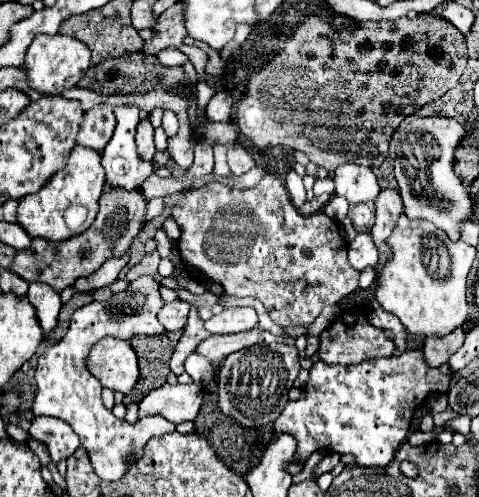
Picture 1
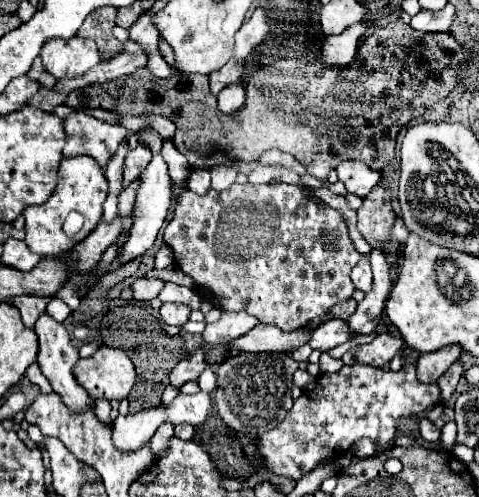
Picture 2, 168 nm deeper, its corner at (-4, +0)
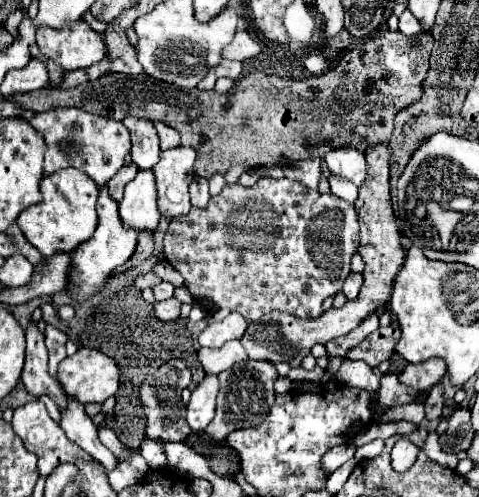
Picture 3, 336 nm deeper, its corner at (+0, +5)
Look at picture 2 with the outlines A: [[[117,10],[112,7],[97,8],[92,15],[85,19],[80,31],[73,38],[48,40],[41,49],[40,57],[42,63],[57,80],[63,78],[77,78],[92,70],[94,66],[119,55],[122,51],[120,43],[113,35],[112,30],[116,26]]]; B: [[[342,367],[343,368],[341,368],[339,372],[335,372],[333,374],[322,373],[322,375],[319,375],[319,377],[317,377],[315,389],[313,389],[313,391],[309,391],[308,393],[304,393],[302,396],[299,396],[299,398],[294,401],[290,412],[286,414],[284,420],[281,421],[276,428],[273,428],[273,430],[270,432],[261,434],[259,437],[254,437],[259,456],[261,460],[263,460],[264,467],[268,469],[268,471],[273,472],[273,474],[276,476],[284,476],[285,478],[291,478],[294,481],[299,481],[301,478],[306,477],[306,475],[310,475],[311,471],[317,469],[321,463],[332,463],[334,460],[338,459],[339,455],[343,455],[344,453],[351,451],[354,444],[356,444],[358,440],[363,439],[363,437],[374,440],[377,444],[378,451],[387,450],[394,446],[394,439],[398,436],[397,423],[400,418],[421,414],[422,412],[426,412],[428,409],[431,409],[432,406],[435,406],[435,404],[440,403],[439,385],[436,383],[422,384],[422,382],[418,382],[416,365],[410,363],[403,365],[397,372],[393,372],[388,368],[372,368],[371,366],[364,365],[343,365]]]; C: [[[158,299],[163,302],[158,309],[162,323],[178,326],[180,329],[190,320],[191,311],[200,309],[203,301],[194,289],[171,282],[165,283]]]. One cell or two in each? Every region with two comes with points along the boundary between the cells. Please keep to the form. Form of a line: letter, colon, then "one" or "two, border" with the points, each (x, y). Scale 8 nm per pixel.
A: two, border (75, 35), (92, 39), (96, 43), (102, 59)
B: one
C: two, border (163, 303), (184, 303), (192, 309)

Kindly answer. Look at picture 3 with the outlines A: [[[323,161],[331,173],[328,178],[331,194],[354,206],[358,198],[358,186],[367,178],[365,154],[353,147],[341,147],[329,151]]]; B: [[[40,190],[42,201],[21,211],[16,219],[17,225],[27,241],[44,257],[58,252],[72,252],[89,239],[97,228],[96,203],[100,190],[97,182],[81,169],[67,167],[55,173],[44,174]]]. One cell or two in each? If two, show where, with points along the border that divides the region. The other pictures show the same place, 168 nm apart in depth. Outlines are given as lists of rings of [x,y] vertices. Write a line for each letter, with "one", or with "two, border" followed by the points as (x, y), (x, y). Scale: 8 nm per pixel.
A: two, border (331, 174), (346, 178), (357, 186)
B: one

